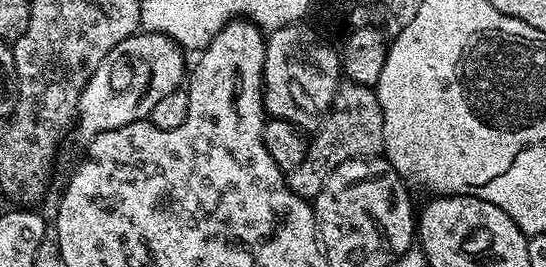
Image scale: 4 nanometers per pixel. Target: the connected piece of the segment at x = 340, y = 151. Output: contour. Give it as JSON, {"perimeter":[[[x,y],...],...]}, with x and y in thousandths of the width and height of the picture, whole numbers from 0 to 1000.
{"perimeter":[[[628,300],[604,390],[604,419],[590,442],[568,547],[559,547],[549,625],[527,652],[527,689],[537,723],[575,745],[604,644],[626,610],[656,592],[683,592],[701,569],[703,431],[690,345],[679,322]]]}

